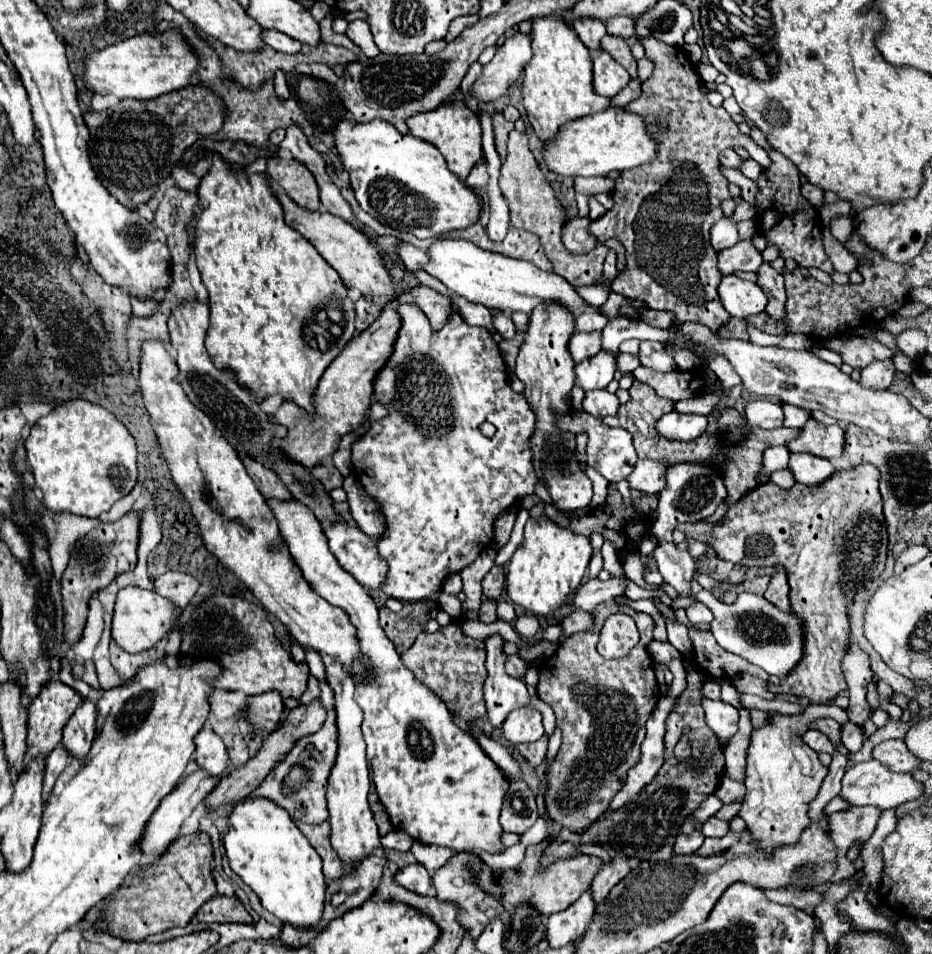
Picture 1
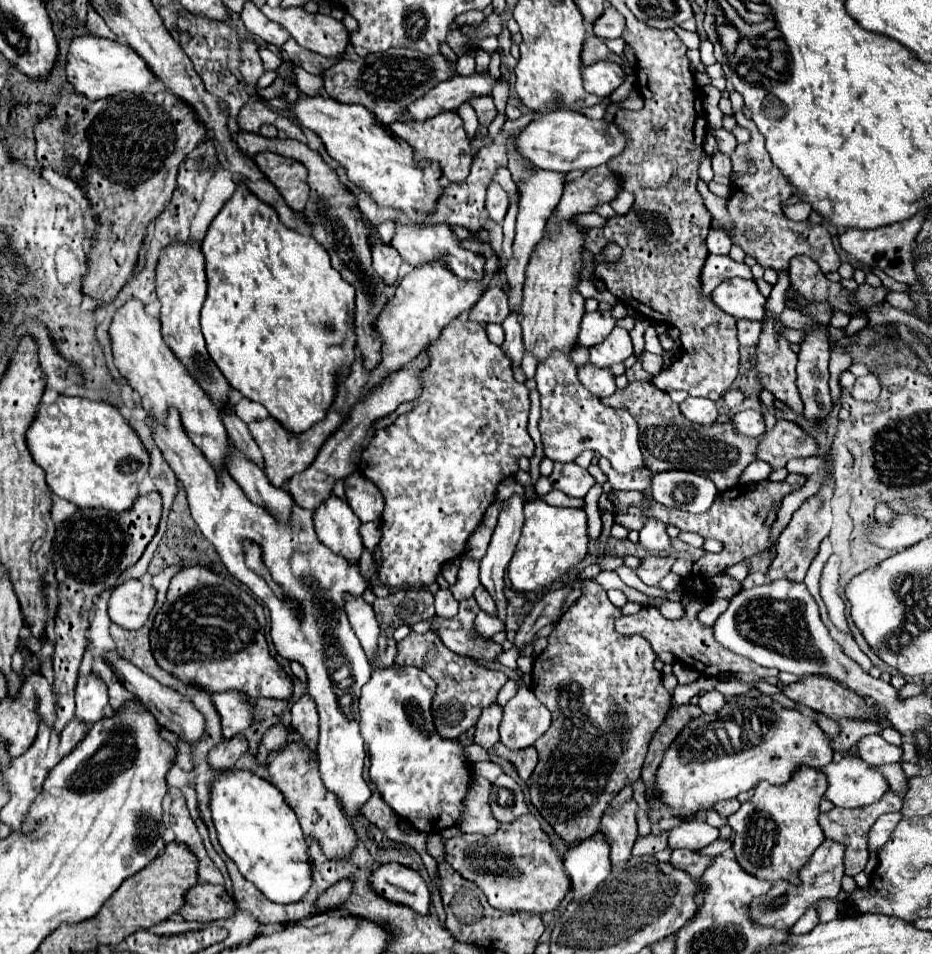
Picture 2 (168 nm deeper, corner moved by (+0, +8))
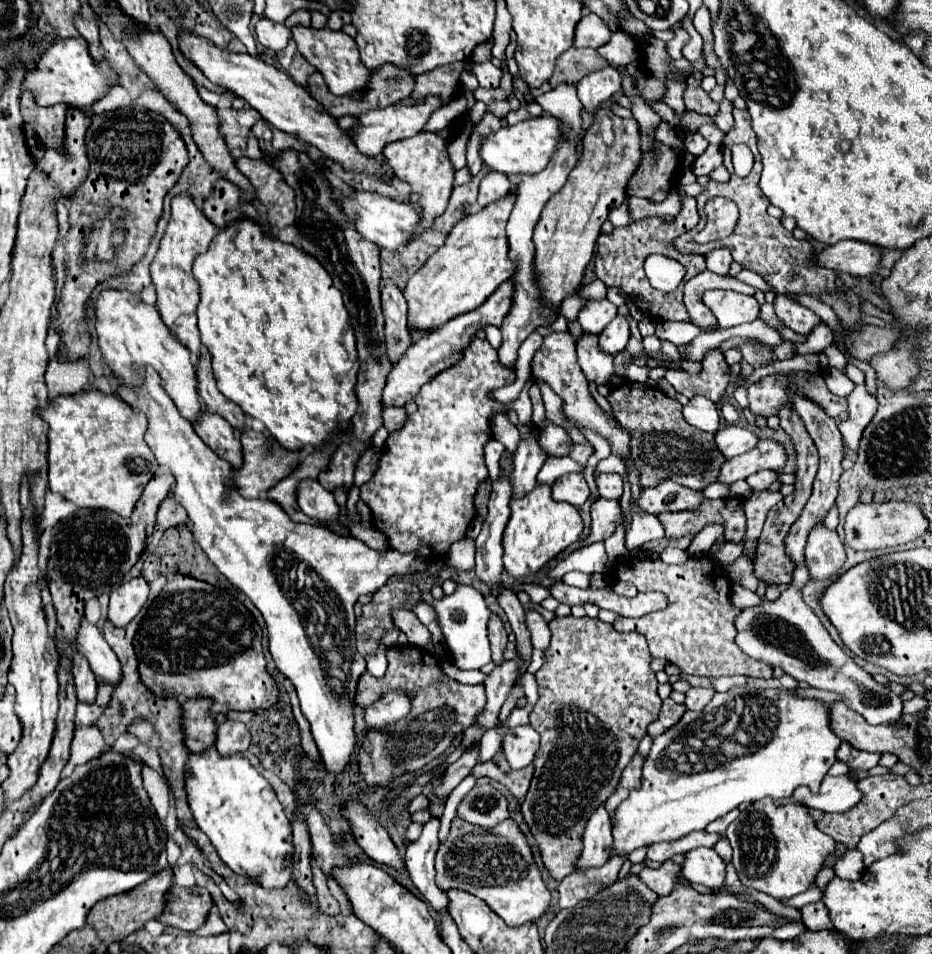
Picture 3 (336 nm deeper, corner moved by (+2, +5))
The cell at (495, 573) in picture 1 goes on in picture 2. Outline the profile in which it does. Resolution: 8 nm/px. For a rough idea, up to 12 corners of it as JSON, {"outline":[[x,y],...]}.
{"outline":[[477,587],[473,597],[481,611],[495,615],[497,607],[485,587]]}

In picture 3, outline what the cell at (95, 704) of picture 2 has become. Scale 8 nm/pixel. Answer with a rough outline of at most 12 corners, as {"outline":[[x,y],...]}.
{"outline":[[73,652],[77,700],[93,704],[97,678],[87,658]]}

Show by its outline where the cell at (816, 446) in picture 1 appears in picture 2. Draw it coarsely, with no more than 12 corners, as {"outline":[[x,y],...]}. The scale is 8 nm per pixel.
{"outline":[[779,419],[755,451],[773,469],[819,455],[815,439]]}

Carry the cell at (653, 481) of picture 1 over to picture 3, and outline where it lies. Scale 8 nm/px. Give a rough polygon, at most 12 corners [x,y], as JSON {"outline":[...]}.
{"outline":[[599,474],[601,498],[619,500],[623,494],[621,474]]}

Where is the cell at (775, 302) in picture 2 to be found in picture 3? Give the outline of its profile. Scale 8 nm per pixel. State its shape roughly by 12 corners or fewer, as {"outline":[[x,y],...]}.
{"outline":[[658,322],[655,335],[674,345],[687,344],[703,332],[691,322]]}

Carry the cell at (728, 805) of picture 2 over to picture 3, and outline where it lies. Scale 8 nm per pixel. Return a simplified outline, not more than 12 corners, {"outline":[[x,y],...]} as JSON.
{"outline":[[739,810],[713,820],[705,830],[723,834],[739,816]]}

